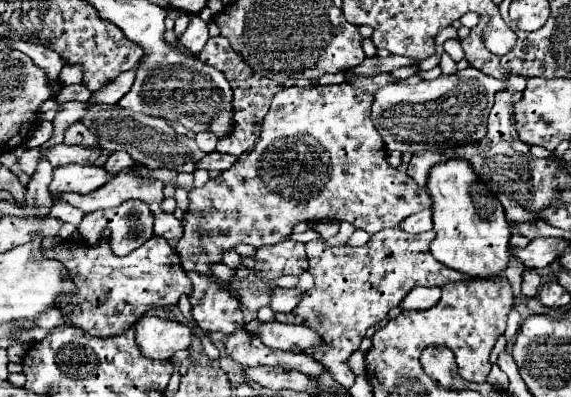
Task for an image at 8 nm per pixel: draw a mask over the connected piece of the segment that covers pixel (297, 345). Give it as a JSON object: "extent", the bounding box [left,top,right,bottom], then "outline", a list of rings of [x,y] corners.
{"extent":[255,321,321,351],"outline":[[[277,321],[261,323],[255,333],[267,347],[283,351],[305,351],[307,347],[321,345],[319,337],[303,325],[283,325]]]}

